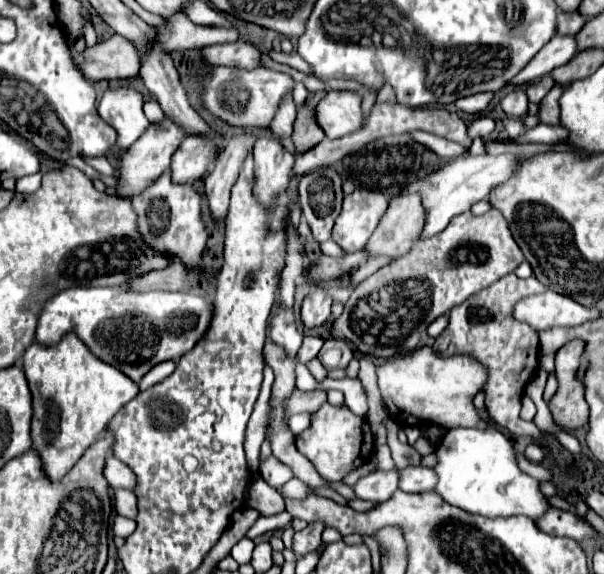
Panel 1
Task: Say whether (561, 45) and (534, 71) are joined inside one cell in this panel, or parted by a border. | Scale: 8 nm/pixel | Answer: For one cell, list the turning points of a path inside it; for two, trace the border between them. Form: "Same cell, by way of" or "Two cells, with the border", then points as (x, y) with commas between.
Same cell, by way of (550, 49)

